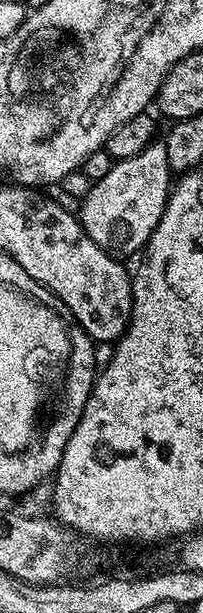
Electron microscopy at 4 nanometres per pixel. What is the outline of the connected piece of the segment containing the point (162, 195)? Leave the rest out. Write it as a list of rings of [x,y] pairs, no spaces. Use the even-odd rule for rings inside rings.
[[[154,140],[139,156],[123,158],[94,181],[85,197],[79,202],[81,227],[103,248],[118,260],[129,260],[132,254],[140,255],[150,236],[155,232],[165,211],[171,189],[171,171],[164,141]]]

